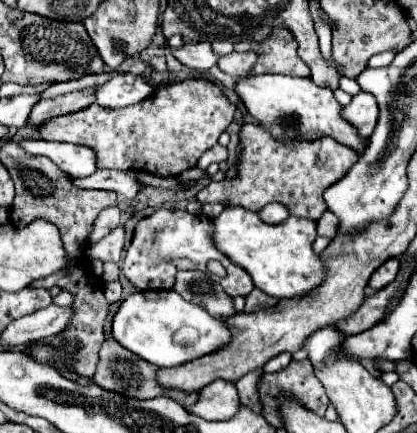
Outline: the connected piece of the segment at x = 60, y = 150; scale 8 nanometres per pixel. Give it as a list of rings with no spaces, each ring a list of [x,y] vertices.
[[[21,140],[19,146],[33,156],[51,158],[63,172],[73,178],[85,178],[95,172],[95,154],[89,150],[77,150],[75,144],[47,142],[47,140]]]

